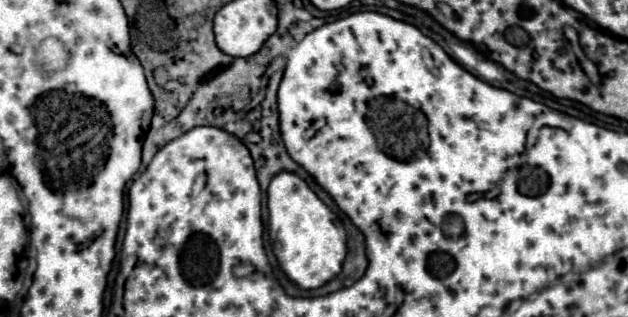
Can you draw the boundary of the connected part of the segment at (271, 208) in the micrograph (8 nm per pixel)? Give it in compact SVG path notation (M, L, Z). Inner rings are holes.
M282 171L268 187L268 235L286 277L300 289L318 289L334 279L346 257L346 231L338 217L294 173Z

